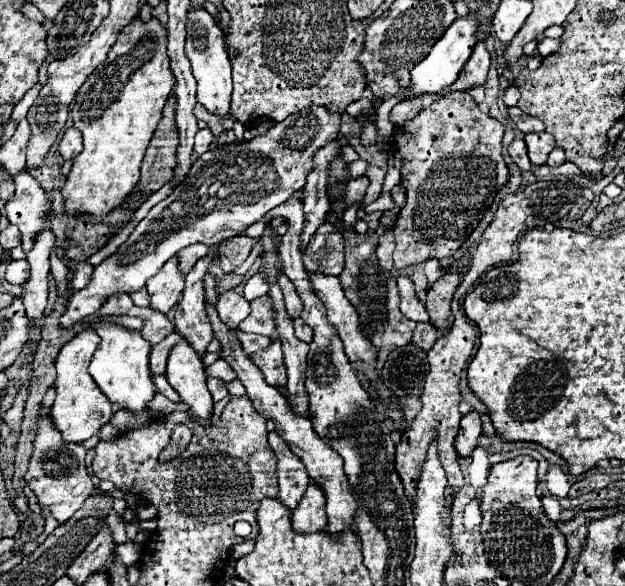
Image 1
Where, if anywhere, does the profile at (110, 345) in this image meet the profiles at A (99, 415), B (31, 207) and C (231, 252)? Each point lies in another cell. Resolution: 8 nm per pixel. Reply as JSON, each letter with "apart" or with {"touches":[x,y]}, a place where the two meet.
{"A":{"touches":[89,373]},"B":"apart","C":"apart"}

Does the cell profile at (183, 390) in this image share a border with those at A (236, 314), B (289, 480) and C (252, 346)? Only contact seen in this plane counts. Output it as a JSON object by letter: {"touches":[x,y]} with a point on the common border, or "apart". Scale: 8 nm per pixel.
{"A":"apart","B":"apart","C":"apart"}

